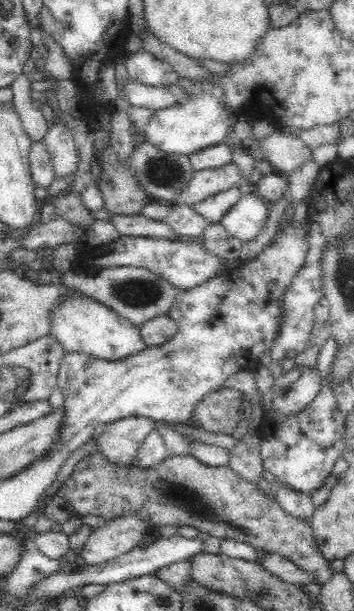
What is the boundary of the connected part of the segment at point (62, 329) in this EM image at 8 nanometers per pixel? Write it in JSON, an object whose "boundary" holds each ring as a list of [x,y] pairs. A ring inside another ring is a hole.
{"boundary":[[[72,292],[51,307],[49,335],[69,353],[86,353],[101,361],[120,361],[132,357],[148,346],[140,338],[138,326],[120,317],[111,307],[100,303],[86,294]]]}

